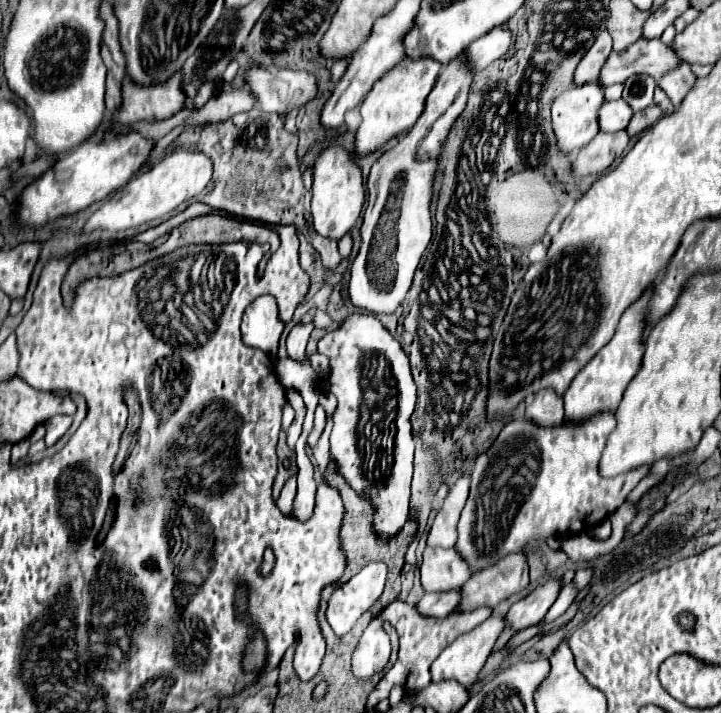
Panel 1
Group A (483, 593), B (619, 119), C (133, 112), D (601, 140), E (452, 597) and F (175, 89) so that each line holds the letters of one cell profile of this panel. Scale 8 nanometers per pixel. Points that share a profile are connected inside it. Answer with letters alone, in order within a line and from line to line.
A
B
C F
D
E

